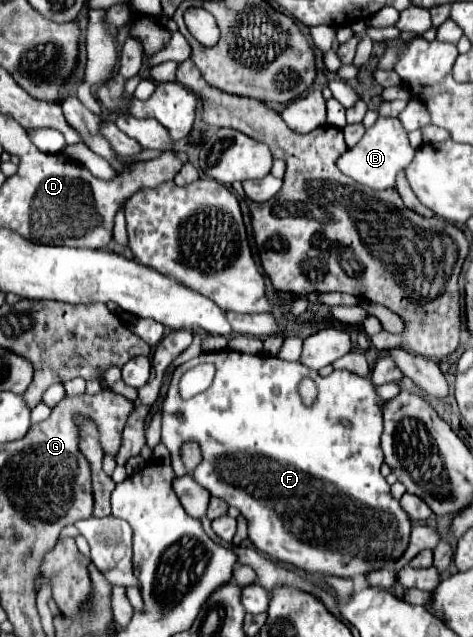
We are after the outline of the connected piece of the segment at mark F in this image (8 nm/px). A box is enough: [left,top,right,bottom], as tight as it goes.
[161,350,411,576]

